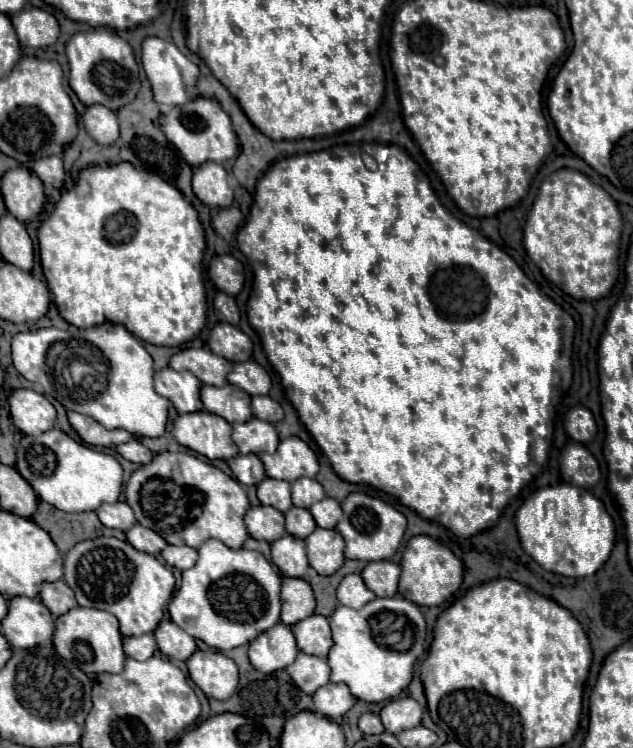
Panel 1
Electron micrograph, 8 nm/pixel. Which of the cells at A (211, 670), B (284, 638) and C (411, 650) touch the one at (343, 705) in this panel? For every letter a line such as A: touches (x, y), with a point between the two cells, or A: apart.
A: apart
B: apart
C: touches (347, 687)

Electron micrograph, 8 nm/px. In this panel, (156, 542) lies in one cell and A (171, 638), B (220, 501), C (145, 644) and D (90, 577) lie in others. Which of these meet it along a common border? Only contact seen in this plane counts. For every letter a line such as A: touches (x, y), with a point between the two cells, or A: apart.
A: apart
B: touches (154, 531)
C: apart
D: touches (139, 549)

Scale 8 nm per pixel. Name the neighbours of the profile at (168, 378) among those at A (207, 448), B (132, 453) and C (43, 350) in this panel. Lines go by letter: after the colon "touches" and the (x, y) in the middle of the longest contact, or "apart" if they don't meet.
A: touches (191, 411)
B: apart
C: touches (158, 391)

